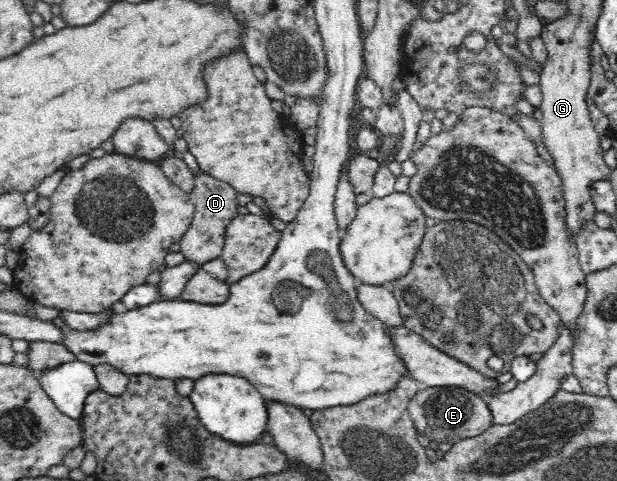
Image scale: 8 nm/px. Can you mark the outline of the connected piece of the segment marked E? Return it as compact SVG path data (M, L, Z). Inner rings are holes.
M460 386L428 387L417 391L409 401L408 412L416 431L435 442L453 443L455 440L480 435L492 425L493 421L493 414L489 410L488 403Z

